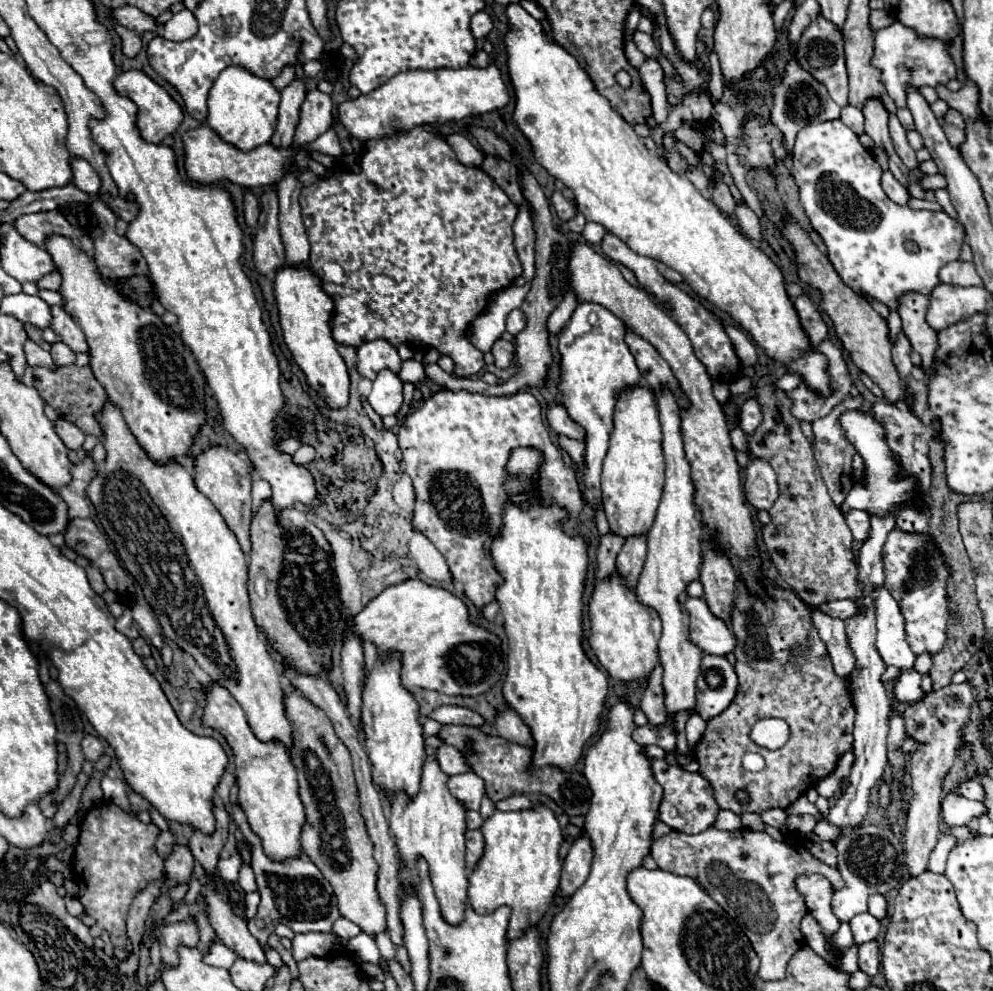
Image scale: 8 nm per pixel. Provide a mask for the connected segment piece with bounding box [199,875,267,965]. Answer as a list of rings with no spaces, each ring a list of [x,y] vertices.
[[[203,875],[201,879],[201,893],[207,899],[207,913],[209,913],[209,923],[215,929],[217,937],[241,959],[253,961],[253,963],[267,963],[265,953],[259,945],[259,941],[249,933],[247,923],[243,919],[239,919],[231,905],[223,899],[221,891],[217,891],[217,887],[213,887],[213,879],[209,879],[207,875]]]

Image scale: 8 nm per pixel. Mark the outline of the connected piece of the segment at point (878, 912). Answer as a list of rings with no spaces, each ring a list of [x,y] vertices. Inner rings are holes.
[[[871,895],[869,897],[869,913],[877,919],[887,917],[887,899],[883,895]]]

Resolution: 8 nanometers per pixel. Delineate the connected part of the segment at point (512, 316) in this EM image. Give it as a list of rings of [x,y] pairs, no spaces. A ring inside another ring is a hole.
[[[513,309],[509,315],[507,315],[507,331],[511,335],[517,335],[525,329],[525,313],[521,309]]]

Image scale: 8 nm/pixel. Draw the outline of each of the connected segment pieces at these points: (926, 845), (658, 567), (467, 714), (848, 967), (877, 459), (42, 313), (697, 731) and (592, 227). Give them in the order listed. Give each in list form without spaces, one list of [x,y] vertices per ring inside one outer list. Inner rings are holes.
[[[969,683],[947,685],[939,691],[925,693],[917,703],[909,703],[903,711],[905,727],[911,737],[923,741],[923,747],[911,755],[911,801],[905,829],[905,863],[911,877],[927,871],[929,855],[941,835],[941,799],[943,799],[943,781],[947,771],[953,767],[953,759],[957,755],[957,745],[963,739],[963,731],[969,723],[971,703],[973,703],[973,687]]]
[[[669,389],[655,393],[659,419],[663,427],[663,455],[665,455],[665,487],[663,497],[647,535],[647,561],[639,575],[639,601],[655,609],[663,621],[663,635],[659,639],[659,663],[663,665],[663,687],[665,687],[665,707],[675,717],[677,711],[695,707],[695,681],[699,677],[699,665],[703,651],[689,639],[689,613],[685,611],[687,585],[699,579],[701,565],[701,539],[703,523],[701,513],[695,505],[695,487],[691,481],[691,467],[685,459],[683,437],[681,437],[681,417],[677,401]]]
[[[443,705],[439,709],[435,709],[431,715],[431,719],[443,723],[443,725],[469,725],[469,727],[481,727],[485,721],[479,713],[467,709],[467,707],[449,707]]]
[[[853,943],[853,947],[849,947],[849,951],[839,959],[839,969],[841,971],[847,971],[847,973],[855,973],[859,971],[859,965],[857,965],[857,943]]]
[[[847,409],[839,417],[839,425],[843,429],[845,439],[855,447],[857,455],[863,459],[863,465],[865,465],[865,473],[863,473],[861,481],[857,481],[853,485],[853,489],[849,491],[849,495],[843,503],[843,513],[849,509],[861,509],[871,515],[887,517],[889,511],[895,511],[905,505],[929,509],[929,497],[925,493],[921,493],[917,479],[901,473],[901,465],[887,445],[885,427],[881,427],[881,423],[877,423],[877,419],[869,411]]]
[[[25,293],[7,295],[1,301],[1,311],[15,315],[23,323],[33,323],[41,329],[51,325],[51,305],[47,305],[41,297],[31,297]]]
[[[693,713],[693,715],[689,717],[689,721],[687,721],[687,739],[689,739],[691,749],[701,741],[703,731],[705,731],[705,721],[703,721],[697,713]]]
[[[587,223],[583,229],[583,237],[587,243],[601,243],[601,239],[605,239],[605,235],[607,235],[607,231],[599,223]]]

